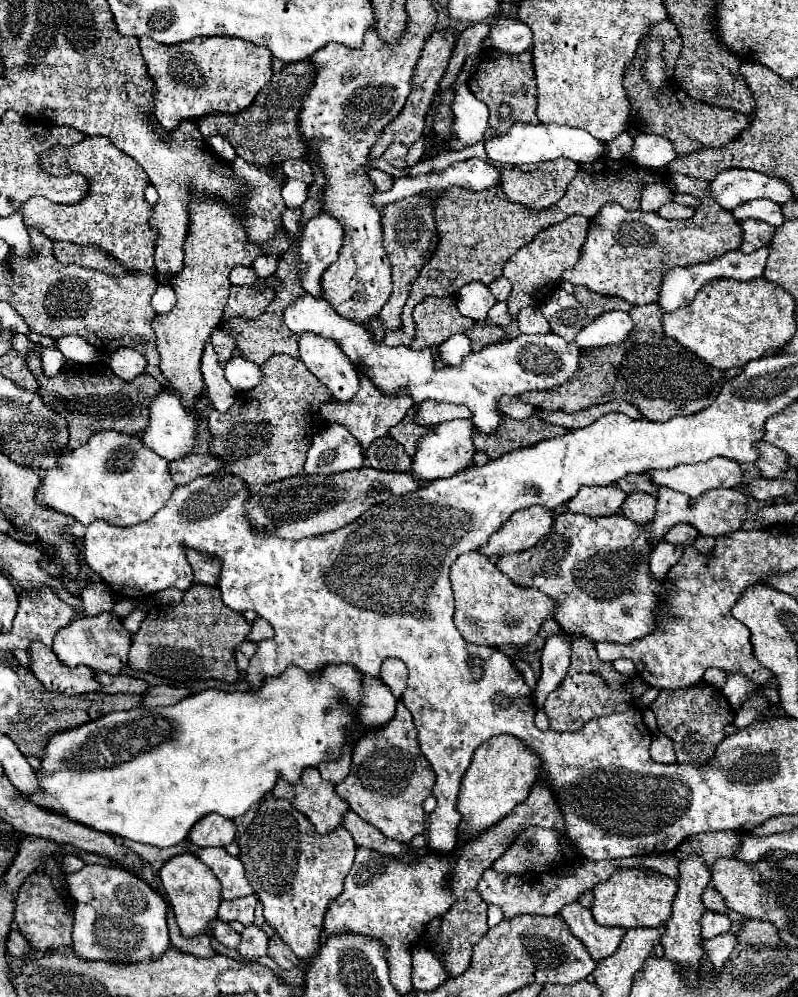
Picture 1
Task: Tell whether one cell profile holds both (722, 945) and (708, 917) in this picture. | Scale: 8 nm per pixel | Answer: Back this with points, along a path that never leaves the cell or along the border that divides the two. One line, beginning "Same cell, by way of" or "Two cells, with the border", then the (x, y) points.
Two cells, with the border (704, 939), (711, 939), (720, 936), (721, 934), (725, 934), (725, 932), (729, 932), (732, 923)

